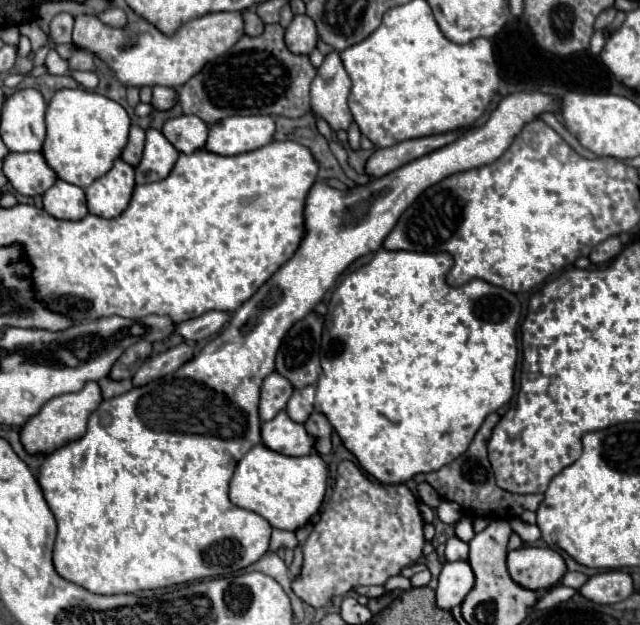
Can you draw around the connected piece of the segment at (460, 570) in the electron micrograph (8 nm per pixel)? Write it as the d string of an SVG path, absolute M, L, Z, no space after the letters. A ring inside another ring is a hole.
M454 561L442 567L436 589L436 603L442 609L452 609L464 601L474 587L474 571L468 561Z

